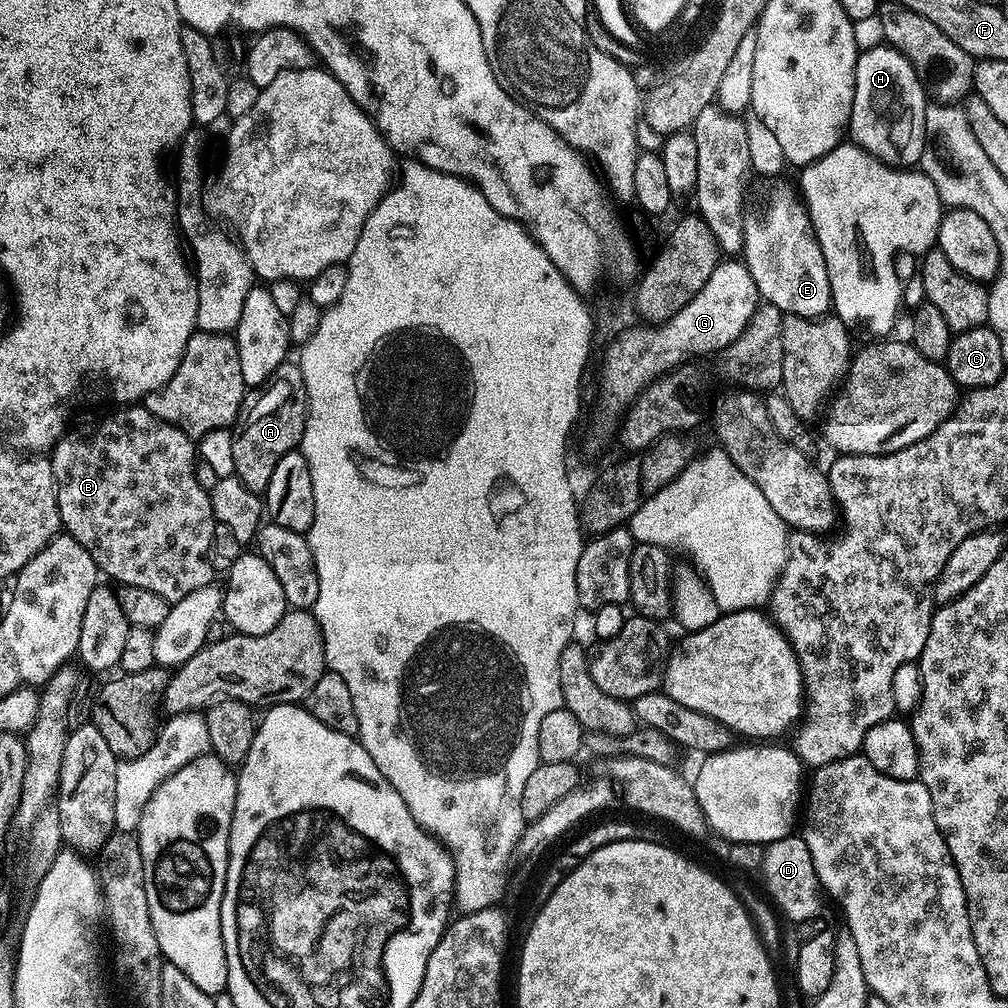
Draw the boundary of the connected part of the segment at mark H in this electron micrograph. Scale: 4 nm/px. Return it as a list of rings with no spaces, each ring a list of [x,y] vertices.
[[[879,46],[857,55],[854,98],[847,126],[854,143],[893,168],[908,170],[919,165],[926,142],[926,110],[930,100],[914,66],[897,48]]]

